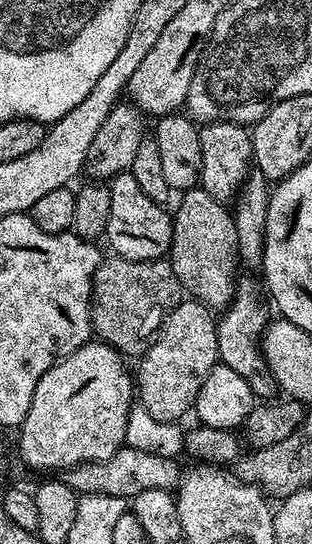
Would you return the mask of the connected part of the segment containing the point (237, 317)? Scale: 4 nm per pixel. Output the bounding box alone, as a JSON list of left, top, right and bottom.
[216,275,279,401]

